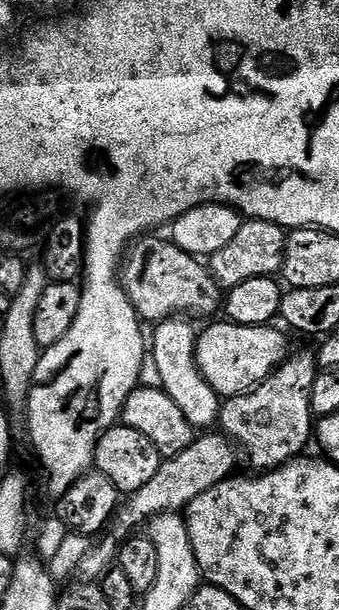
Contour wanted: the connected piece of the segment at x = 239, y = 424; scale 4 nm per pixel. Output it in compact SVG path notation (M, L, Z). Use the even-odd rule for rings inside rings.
M304 353L285 360L257 389L240 397L227 398L220 407L219 428L248 456L253 470L267 471L295 461L314 437L310 391L318 372L315 356ZM293 360L293 361L292 361ZM244 445L244 449L243 449Z

